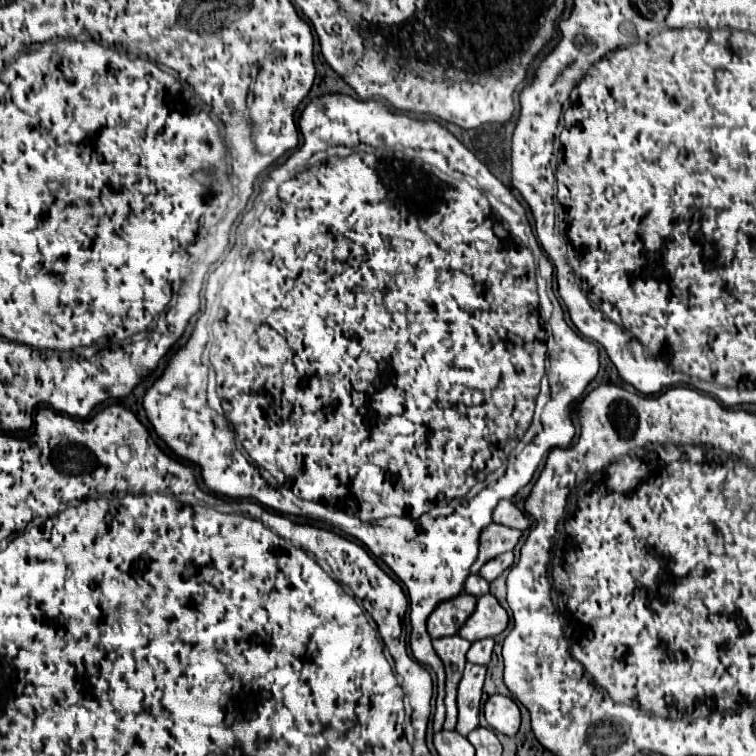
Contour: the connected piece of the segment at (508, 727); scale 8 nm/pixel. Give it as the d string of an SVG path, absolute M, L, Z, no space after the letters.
M500 694L490 696L484 704L484 716L490 728L506 736L514 736L520 728L518 704L508 696L500 696Z

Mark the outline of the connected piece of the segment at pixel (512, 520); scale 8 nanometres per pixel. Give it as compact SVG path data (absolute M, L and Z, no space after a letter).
M500 500L496 510L494 510L494 522L510 526L510 528L518 528L518 530L526 530L530 526L530 518L520 512L510 500Z

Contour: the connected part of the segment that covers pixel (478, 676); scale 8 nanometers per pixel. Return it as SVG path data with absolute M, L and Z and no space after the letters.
M468 662L464 676L458 686L458 726L456 730L462 736L468 736L474 728L478 728L480 716L480 698L482 698L482 684L486 676L486 666L478 666Z

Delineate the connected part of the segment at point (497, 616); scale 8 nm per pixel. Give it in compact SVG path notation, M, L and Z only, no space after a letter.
M484 594L478 598L476 610L460 628L458 634L470 642L476 642L482 638L498 636L506 626L508 626L506 610L498 604L498 600L492 594Z

